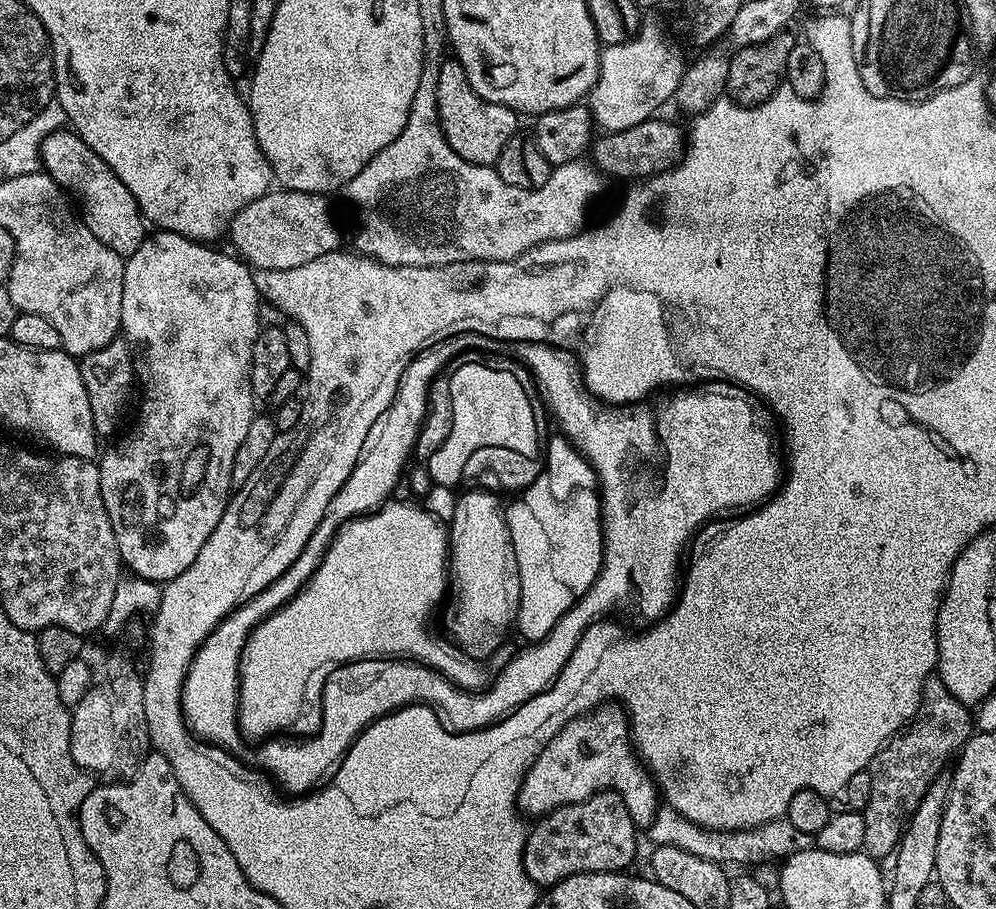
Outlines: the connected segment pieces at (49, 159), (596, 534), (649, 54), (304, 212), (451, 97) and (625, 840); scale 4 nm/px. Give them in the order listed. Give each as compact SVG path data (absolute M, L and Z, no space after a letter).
M71 130L51 133L41 142L40 162L43 171L54 178L56 185L64 189L78 208L80 203L79 211L84 225L88 227L90 234L94 234L94 238L98 238L98 242L102 242L102 246L110 246L110 250L114 250L114 254L122 258L138 250L138 246L146 238L146 221L134 194L130 194L126 186L122 186L114 170L110 170L110 166L106 166L106 162L102 162L102 158L94 154L94 150L90 150L90 146L86 146L80 136Z
M563 435L549 439L546 444L544 468L529 488L523 489L520 504L507 505L508 529L512 535L514 558L518 558L520 601L516 611L515 631L525 636L525 641L535 642L546 638L550 630L590 590L600 572L604 553L604 535L600 532L600 489L596 472L577 448L572 447Z
M645 19L631 39L624 43L609 44L601 51L598 78L588 95L588 109L593 121L599 127L601 125L603 131L621 132L622 129L636 126L638 122L651 119L664 102L669 103L675 97L685 67L686 59L673 38L660 23Z
M269 190L262 198L250 202L232 219L230 237L239 259L256 270L294 270L294 266L314 262L314 258L341 247L340 228L332 217L327 195L276 191Z
M455 58L443 61L438 70L438 118L446 142L466 162L495 165L502 146L517 135L517 113L511 108L490 102L472 90L466 74Z
M596 792L582 802L555 808L533 824L536 825L533 826L532 833L527 833L524 841L524 869L537 886L551 886L568 876L583 872L624 872L631 869L628 867L636 856L638 829L630 818L630 810L626 810L626 802L618 792Z

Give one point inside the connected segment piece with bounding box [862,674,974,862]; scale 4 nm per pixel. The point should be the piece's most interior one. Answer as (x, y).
(900, 774)

